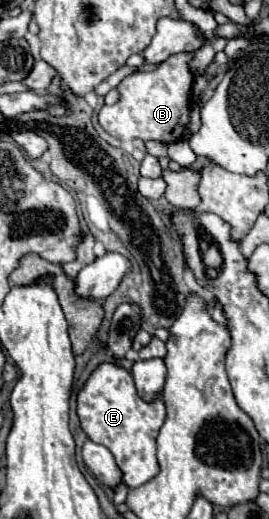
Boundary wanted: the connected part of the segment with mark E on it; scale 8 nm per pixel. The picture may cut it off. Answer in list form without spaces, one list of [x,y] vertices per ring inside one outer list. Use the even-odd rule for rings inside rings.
[[[113,363],[99,365],[77,397],[77,415],[87,437],[93,443],[105,445],[113,453],[127,487],[141,487],[157,475],[159,463],[155,457],[155,439],[167,417],[165,403],[163,399],[145,403],[137,395],[135,381],[129,371]]]

